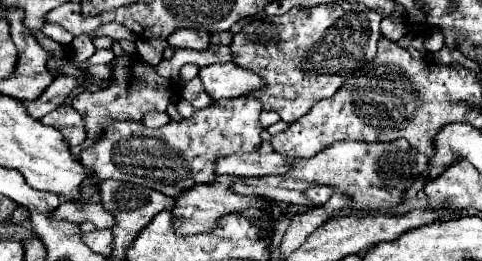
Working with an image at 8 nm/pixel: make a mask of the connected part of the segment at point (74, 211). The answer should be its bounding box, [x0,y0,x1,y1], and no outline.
[53,201,113,229]

